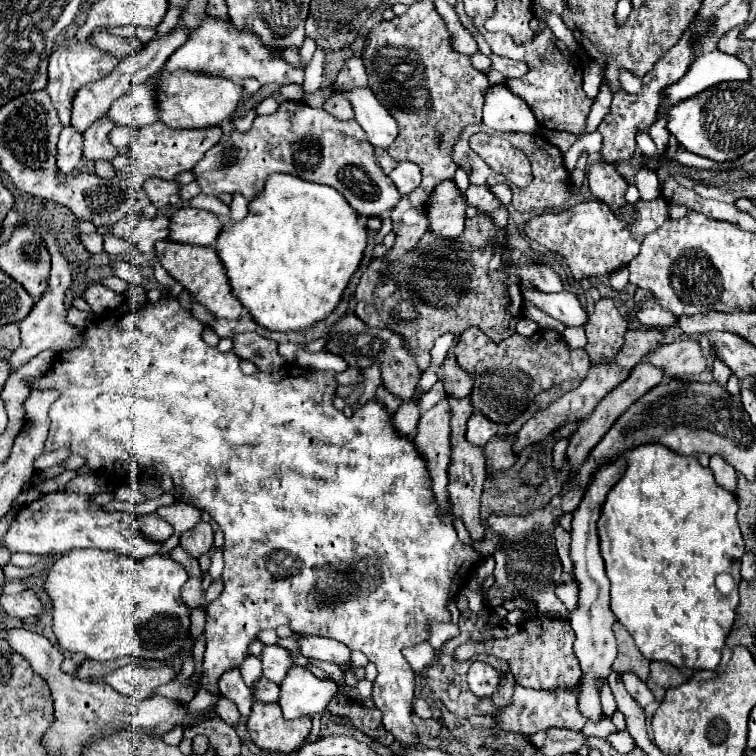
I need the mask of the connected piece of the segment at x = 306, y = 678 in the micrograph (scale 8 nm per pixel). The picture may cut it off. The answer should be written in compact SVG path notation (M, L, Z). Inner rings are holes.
M296 666L288 672L288 680L280 684L280 706L284 718L300 718L324 714L328 704L340 692L340 686L330 678L316 678L308 668Z

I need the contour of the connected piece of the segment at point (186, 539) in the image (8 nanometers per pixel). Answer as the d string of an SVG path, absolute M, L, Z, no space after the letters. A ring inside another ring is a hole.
M200 520L194 528L186 530L180 536L180 544L188 550L188 554L198 558L200 554L204 554L204 552L208 552L212 548L212 538L214 538L214 530L212 530L210 522Z

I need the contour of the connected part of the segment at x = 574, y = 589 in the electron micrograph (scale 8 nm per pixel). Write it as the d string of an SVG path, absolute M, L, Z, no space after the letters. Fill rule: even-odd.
M564 582L560 584L560 588L556 588L556 594L560 596L560 600L566 604L566 608L572 612L578 606L578 586L574 582Z

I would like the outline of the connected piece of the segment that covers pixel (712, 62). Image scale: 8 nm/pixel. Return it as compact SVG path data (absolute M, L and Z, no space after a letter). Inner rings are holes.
M720 50L710 52L708 56L700 56L700 60L694 60L688 72L668 88L670 104L692 98L702 90L728 80L750 80L750 68L738 58Z

